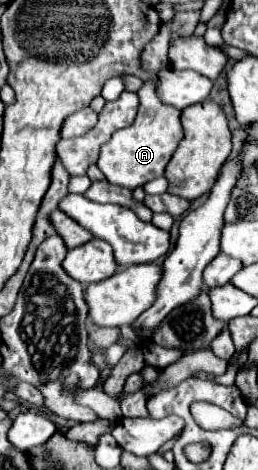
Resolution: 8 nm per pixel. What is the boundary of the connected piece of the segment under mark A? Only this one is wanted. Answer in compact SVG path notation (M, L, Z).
M149 80L139 90L139 112L135 122L129 128L117 130L113 138L101 148L99 154L99 170L105 174L105 178L111 184L125 186L129 190L135 190L137 186L143 186L159 176L163 176L165 166L173 152L177 150L181 138L183 138L183 126L181 126L181 110L175 106L163 104L155 94L155 82Z

